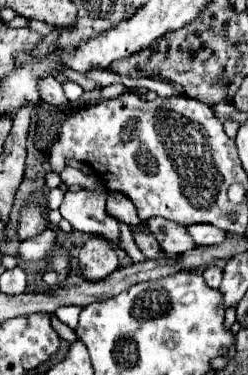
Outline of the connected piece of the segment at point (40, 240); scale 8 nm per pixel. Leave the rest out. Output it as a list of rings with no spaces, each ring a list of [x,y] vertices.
[[[47,229],[36,237],[20,243],[20,255],[28,261],[44,260],[48,254],[54,250],[55,245],[57,245],[54,240],[56,240],[55,232]]]

